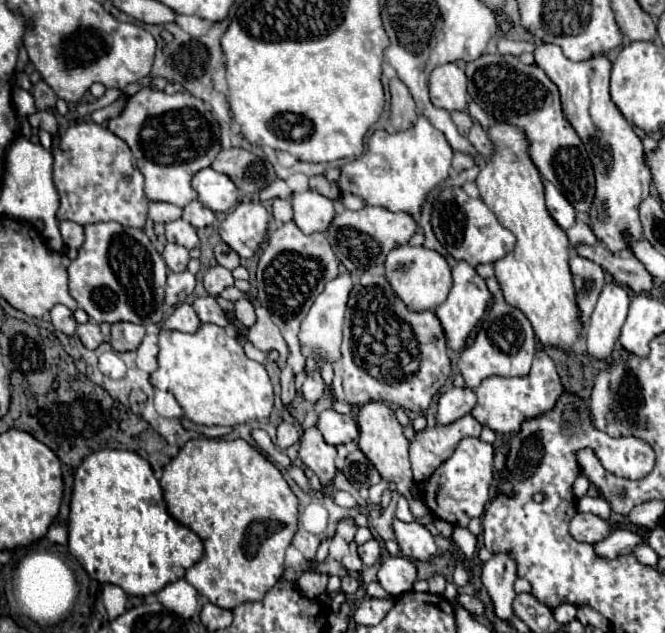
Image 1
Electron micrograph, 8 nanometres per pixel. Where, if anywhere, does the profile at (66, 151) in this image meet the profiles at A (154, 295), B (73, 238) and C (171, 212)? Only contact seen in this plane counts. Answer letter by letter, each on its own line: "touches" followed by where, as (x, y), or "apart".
A: touches (114, 221)
B: touches (72, 221)
C: touches (147, 211)

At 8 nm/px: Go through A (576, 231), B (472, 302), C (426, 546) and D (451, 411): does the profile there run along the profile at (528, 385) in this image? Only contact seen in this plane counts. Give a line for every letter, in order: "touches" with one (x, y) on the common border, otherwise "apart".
A: apart
B: apart
C: apart
D: touches (476, 401)

